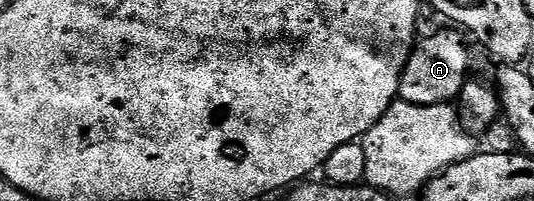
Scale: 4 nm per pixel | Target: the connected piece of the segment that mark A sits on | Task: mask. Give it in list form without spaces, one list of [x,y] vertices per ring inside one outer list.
[[[447,29],[451,30],[439,30],[416,41],[399,85],[400,99],[413,105],[445,105],[458,99],[463,85],[469,80],[471,50],[467,47],[468,39],[458,29]]]

